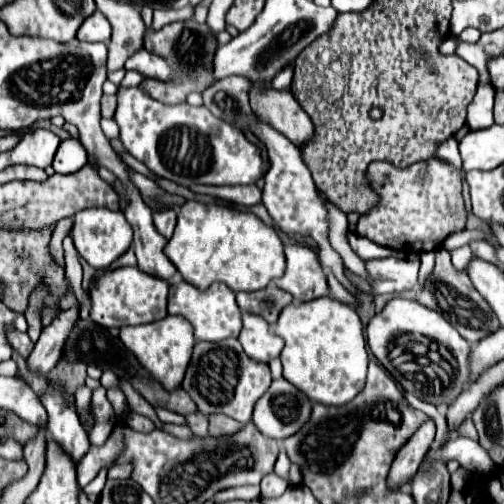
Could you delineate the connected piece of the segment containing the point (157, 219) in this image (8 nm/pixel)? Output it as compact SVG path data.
M157 211L153 213L153 223L157 227L157 231L165 237L165 239L171 239L173 235L173 229L175 229L175 223L177 223L177 213L175 211Z

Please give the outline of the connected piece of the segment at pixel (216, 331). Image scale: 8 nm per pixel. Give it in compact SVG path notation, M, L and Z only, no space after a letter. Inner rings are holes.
M187 281L171 285L167 311L169 315L183 315L193 325L199 341L221 341L227 337L237 337L241 331L241 309L235 303L235 293L229 291L225 283L211 283L205 291Z

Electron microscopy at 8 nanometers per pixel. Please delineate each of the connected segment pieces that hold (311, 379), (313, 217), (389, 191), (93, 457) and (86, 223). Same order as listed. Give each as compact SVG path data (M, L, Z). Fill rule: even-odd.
M331 297L307 303L291 303L281 311L275 333L285 339L281 351L283 377L303 391L311 401L323 405L345 405L365 385L367 347L357 311Z
M255 119L253 123L253 133L265 143L267 147L267 155L271 161L271 169L265 175L265 187L263 187L263 205L267 207L269 215L273 217L275 225L283 231L283 233L297 233L297 235L309 235L319 243L319 253L321 253L321 265L325 269L331 269L333 275L337 277L337 281L351 293L355 295L357 289L349 283L349 279L343 275L343 261L339 257L339 253L335 253L335 249L329 243L327 237L327 209L323 205L323 201L317 195L317 187L315 181L311 177L311 171L307 169L307 165L301 159L301 151L289 141L285 139L279 131L275 131L271 125L261 123L259 119Z
M441 159L417 161L405 169L387 161L375 161L367 167L367 181L379 201L359 217L355 233L377 245L419 255L439 249L449 235L465 229L467 211L461 195L461 175ZM371 173L377 175L371 179Z
M115 425L109 439L105 441L105 445L101 445L101 447L91 445L89 453L79 461L79 465L77 465L77 483L79 483L79 487L85 487L87 483L91 483L101 469L109 469L115 463L121 447L125 447L123 427Z
M83 209L75 215L73 219L73 229L71 237L75 243L75 249L79 255L95 269L109 267L115 259L119 259L131 245L133 231L121 211L111 211L111 209Z

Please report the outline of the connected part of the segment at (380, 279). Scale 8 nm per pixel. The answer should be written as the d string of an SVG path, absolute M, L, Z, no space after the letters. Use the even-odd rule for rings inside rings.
M385 257L385 259L369 259L367 271L373 279L373 293L401 293L417 287L417 271L419 259L401 259L401 257Z

